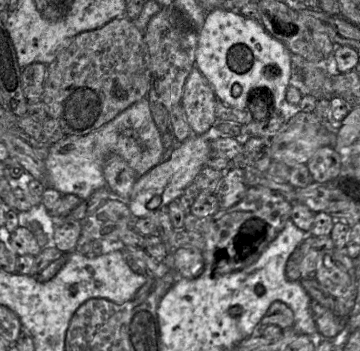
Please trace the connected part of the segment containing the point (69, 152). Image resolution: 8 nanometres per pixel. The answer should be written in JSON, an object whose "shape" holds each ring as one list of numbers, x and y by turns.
{"shape":[[146,96,101,128,82,136,65,136,52,144,45,159,48,185,62,195,74,194,86,201,95,191,107,186,104,165,109,156,120,156,142,176,162,161,164,150,162,134,153,120]]}

